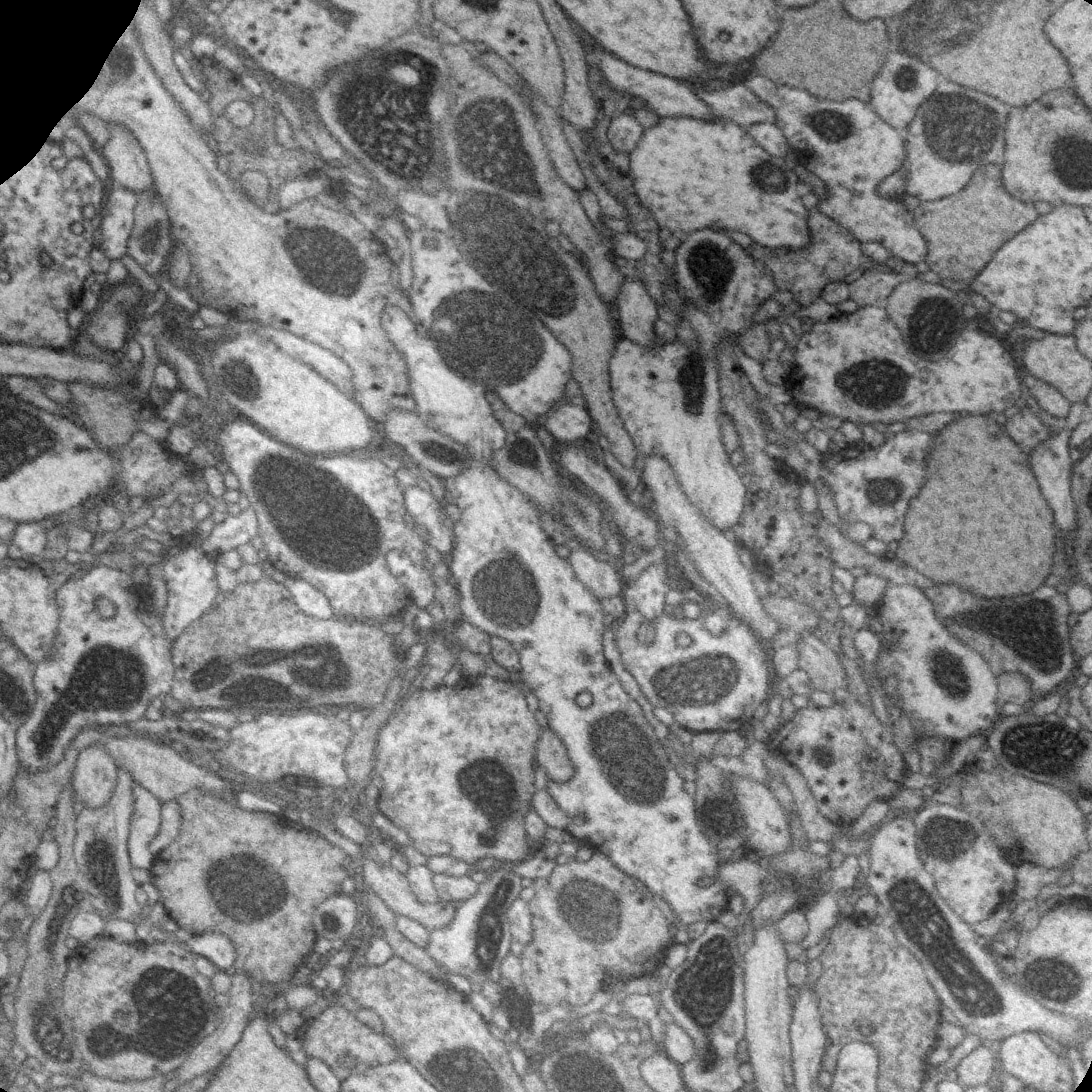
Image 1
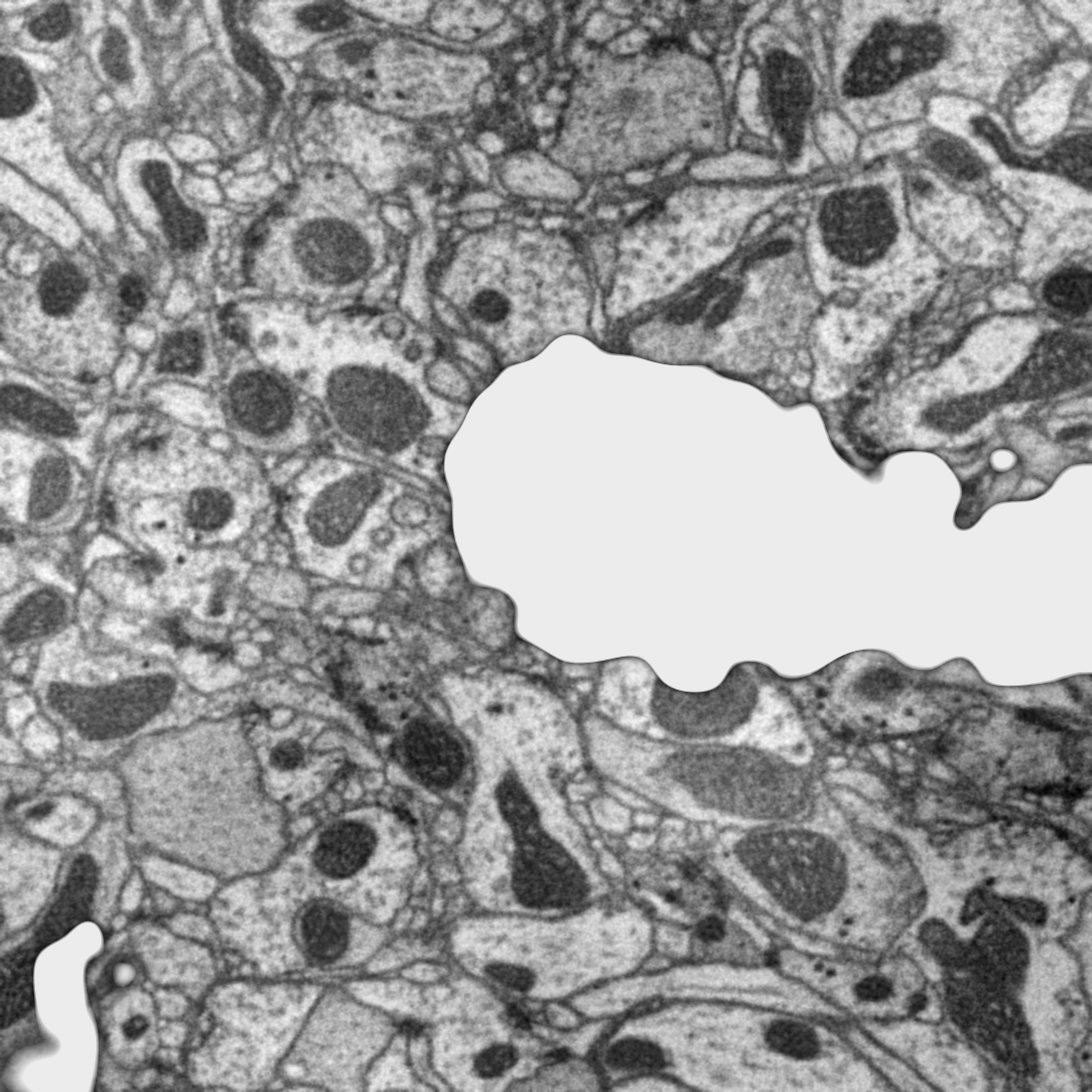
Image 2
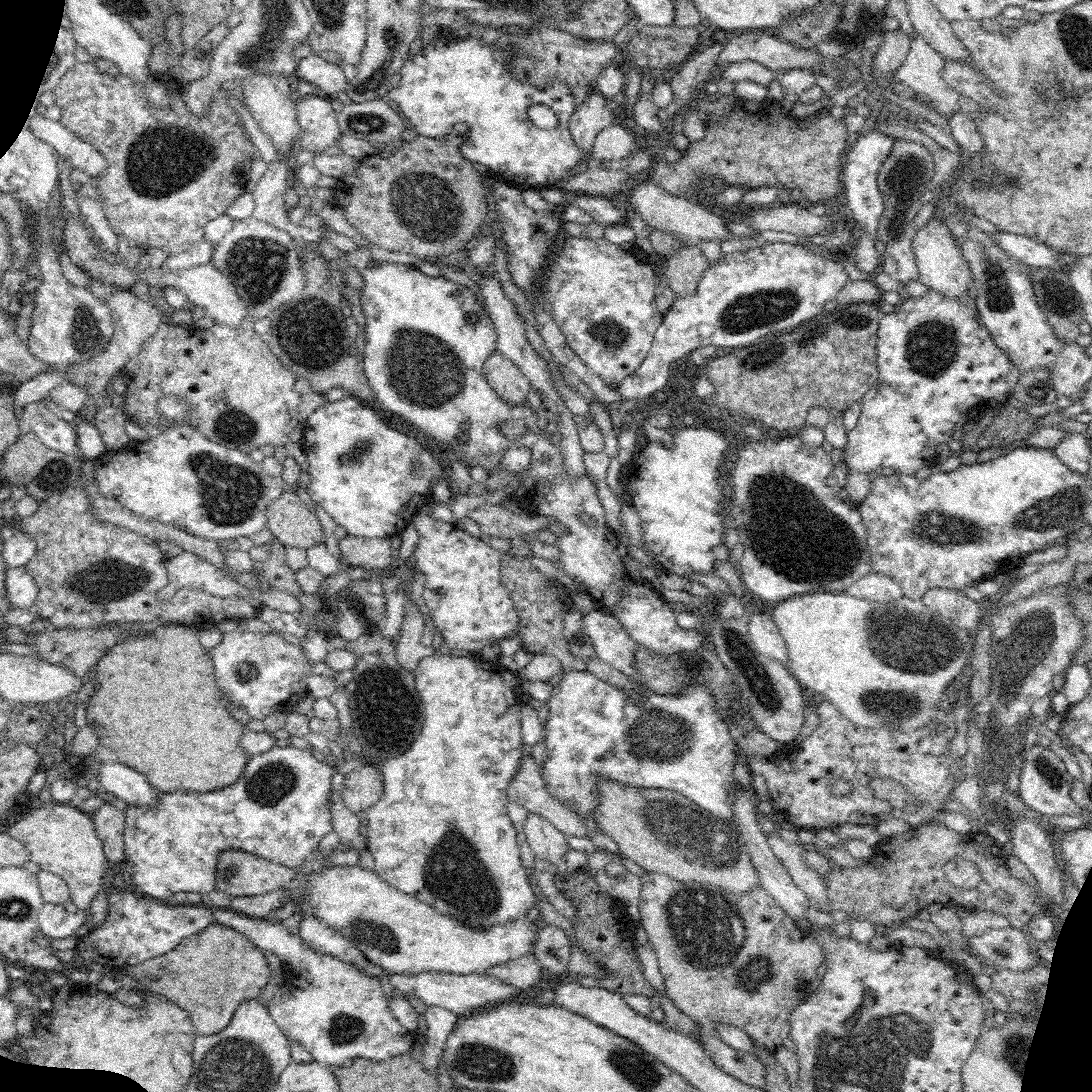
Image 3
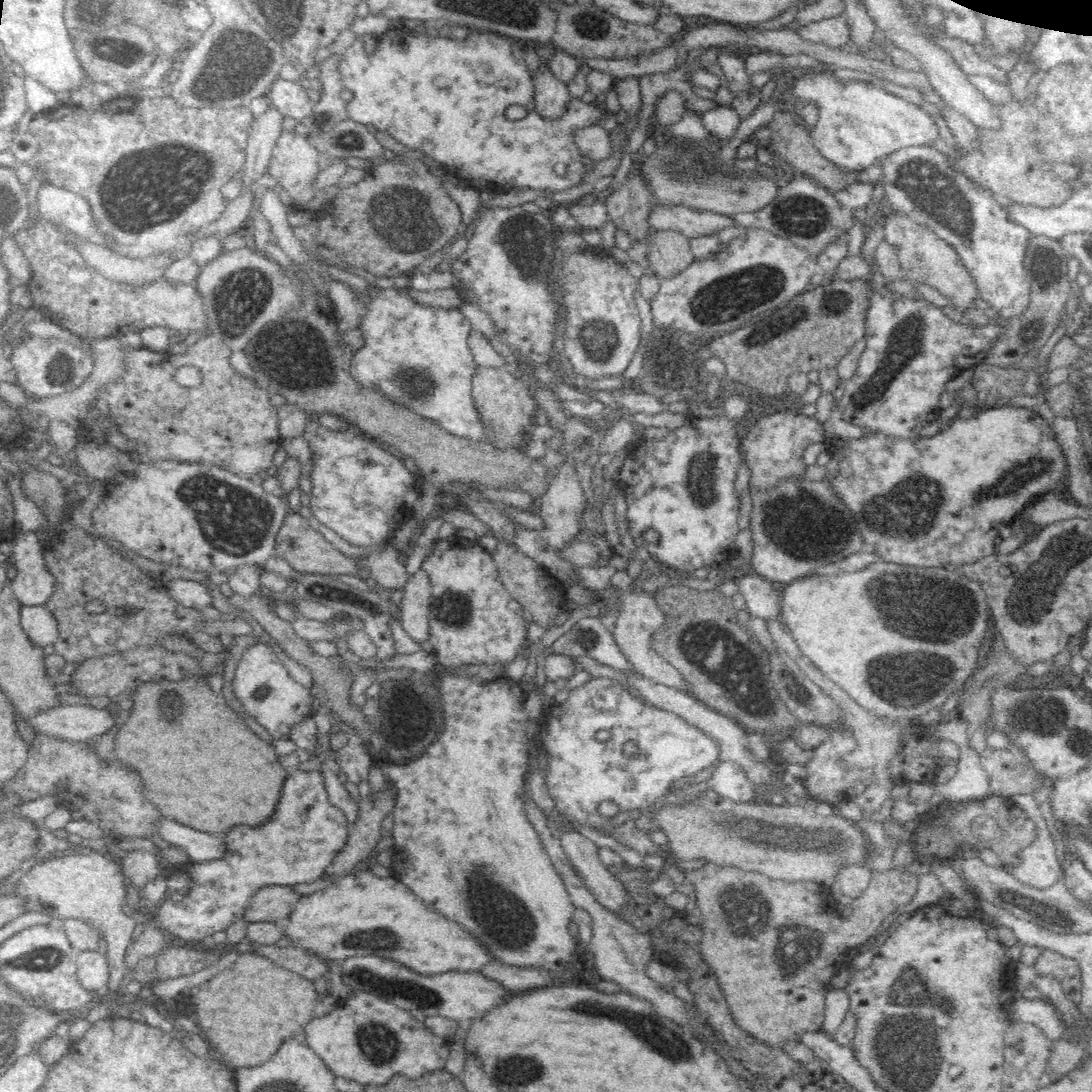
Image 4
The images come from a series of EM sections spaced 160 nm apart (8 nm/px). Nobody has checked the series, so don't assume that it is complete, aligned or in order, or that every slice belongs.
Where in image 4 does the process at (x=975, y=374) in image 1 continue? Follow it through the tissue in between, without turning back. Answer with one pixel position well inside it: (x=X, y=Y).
(x=295, y=846)

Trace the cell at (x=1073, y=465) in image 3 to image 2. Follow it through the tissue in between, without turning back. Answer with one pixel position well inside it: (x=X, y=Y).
(x=1011, y=298)

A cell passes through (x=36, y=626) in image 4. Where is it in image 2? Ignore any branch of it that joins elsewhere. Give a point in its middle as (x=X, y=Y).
(x=42, y=739)

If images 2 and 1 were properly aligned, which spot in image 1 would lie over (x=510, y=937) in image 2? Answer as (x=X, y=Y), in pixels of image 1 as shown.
(x=773, y=226)

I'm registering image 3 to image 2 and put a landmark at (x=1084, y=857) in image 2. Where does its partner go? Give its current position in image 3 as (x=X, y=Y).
(x=981, y=990)

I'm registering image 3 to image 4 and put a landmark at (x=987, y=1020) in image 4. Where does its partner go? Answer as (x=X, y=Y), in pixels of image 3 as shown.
(x=943, y=1057)

